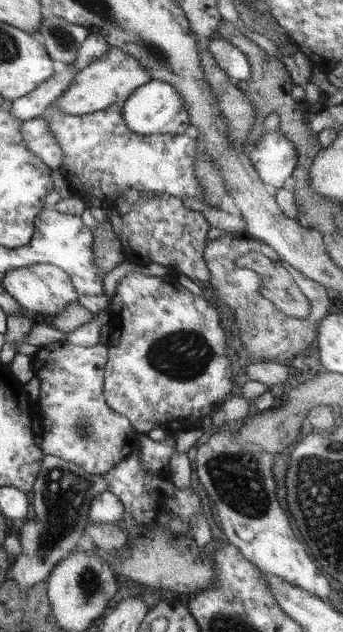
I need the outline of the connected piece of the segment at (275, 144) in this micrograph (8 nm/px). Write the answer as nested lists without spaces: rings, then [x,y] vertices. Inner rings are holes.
[[[276,116],[268,118],[263,125],[267,129],[264,138],[252,146],[248,157],[263,184],[271,183],[279,190],[289,184],[297,164],[297,151],[294,145],[278,132]]]

